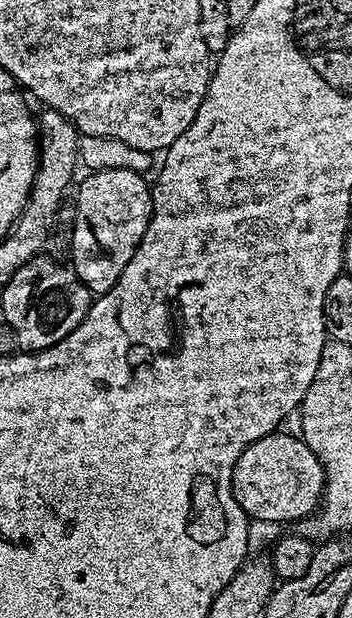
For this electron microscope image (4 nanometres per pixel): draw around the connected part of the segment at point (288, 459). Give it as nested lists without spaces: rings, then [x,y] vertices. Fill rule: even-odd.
[[[275,431],[256,439],[236,459],[232,471],[232,491],[247,518],[258,521],[297,523],[319,508],[326,487],[326,470],[301,436]]]

